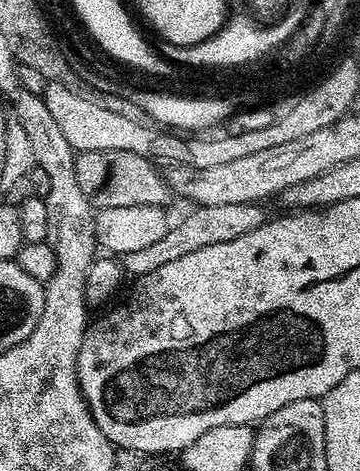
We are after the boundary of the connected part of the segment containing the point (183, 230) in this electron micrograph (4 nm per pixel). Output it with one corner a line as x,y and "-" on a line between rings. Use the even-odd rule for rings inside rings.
239,203
238,205
206,205
193,206
192,212
181,223
173,222
168,232
155,245
146,249
138,249
134,253
119,256
118,262
125,276
139,277
146,273
154,273
162,265
170,261
178,261
178,257
186,257
186,253
194,253
198,249
206,249
206,245
222,245
222,241
234,241
234,237
242,237
242,233
250,233
265,223
263,206
260,203

